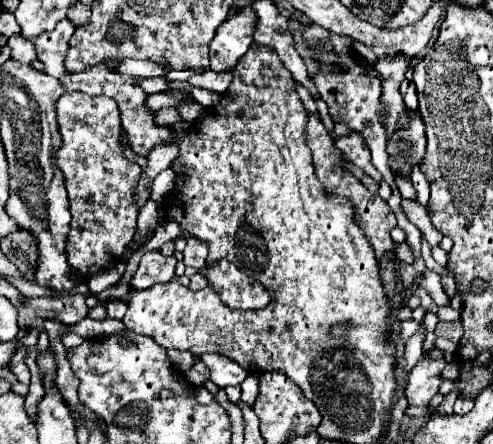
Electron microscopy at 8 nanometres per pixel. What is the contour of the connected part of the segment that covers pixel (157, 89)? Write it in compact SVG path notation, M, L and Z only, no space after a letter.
M153 77L153 79L137 79L137 85L145 91L145 93L161 93L167 87L167 79L165 77Z

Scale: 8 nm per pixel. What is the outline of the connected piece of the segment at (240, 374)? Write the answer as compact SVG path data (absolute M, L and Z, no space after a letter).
M205 353L205 355L201 355L201 361L209 369L209 379L213 383L217 383L217 387L221 387L221 389L225 389L229 385L241 385L243 379L247 377L247 371L241 369L241 365L229 357L223 357L217 353Z

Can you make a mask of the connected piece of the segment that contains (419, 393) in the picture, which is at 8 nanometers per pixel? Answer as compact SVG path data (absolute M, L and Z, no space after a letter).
M419 361L409 375L409 383L405 389L409 405L429 405L431 397L439 391L441 379L439 373L443 371L445 361Z

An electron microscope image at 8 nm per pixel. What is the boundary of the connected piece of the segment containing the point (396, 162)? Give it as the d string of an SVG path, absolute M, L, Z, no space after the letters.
M405 111L407 127L399 127L387 139L387 155L389 155L389 169L397 177L409 177L415 165L423 163L427 137L425 137L425 123L419 111Z

